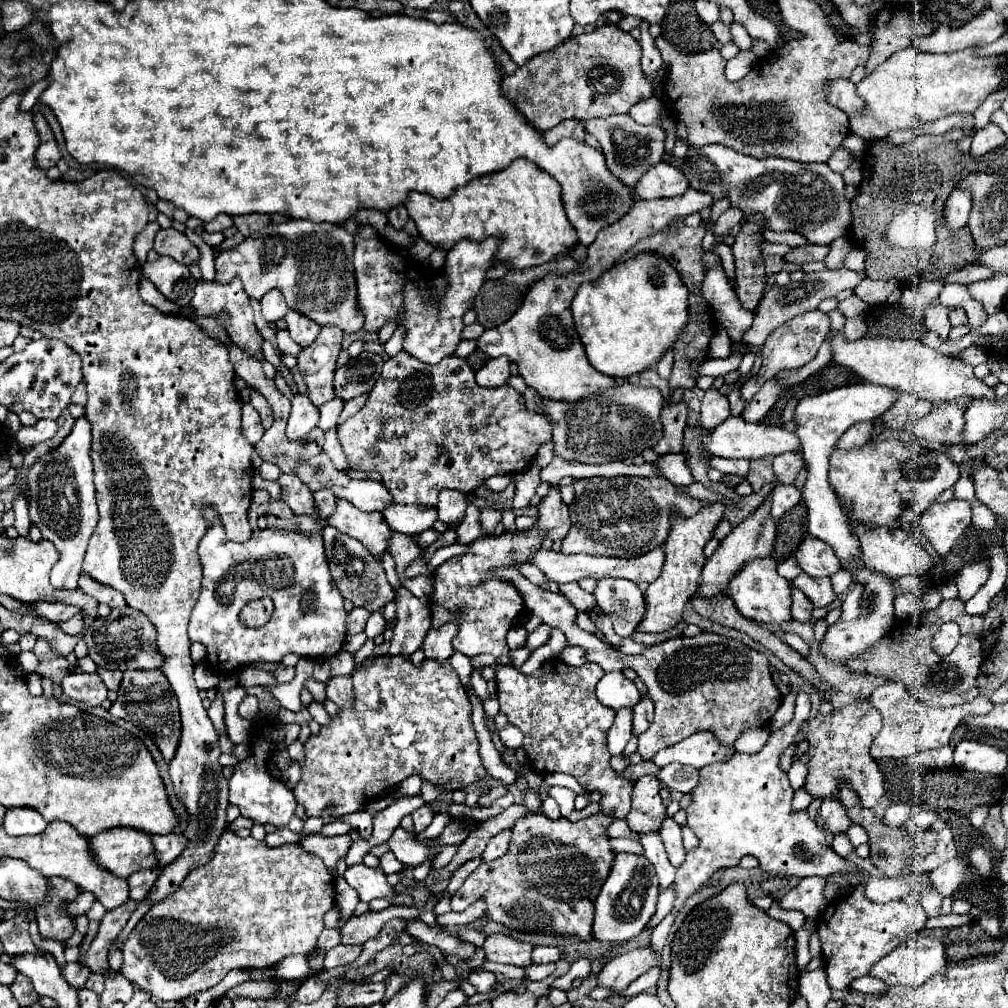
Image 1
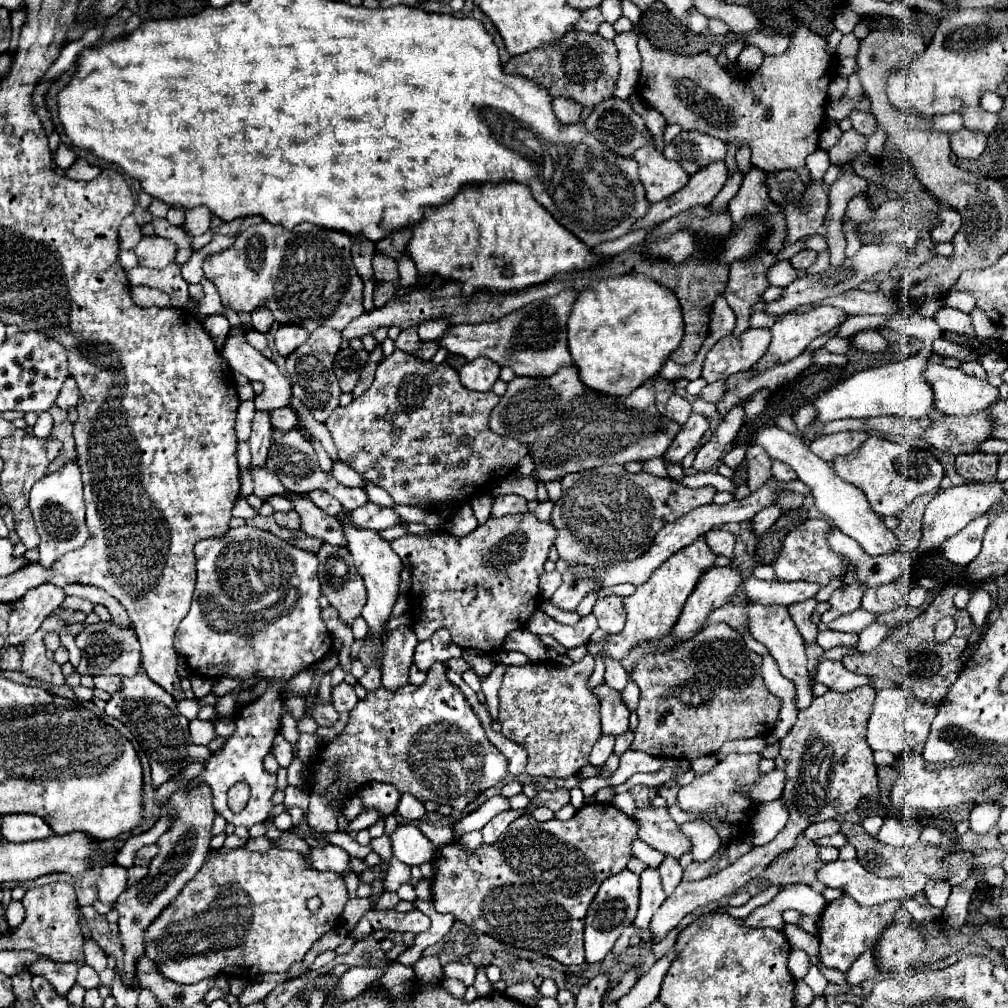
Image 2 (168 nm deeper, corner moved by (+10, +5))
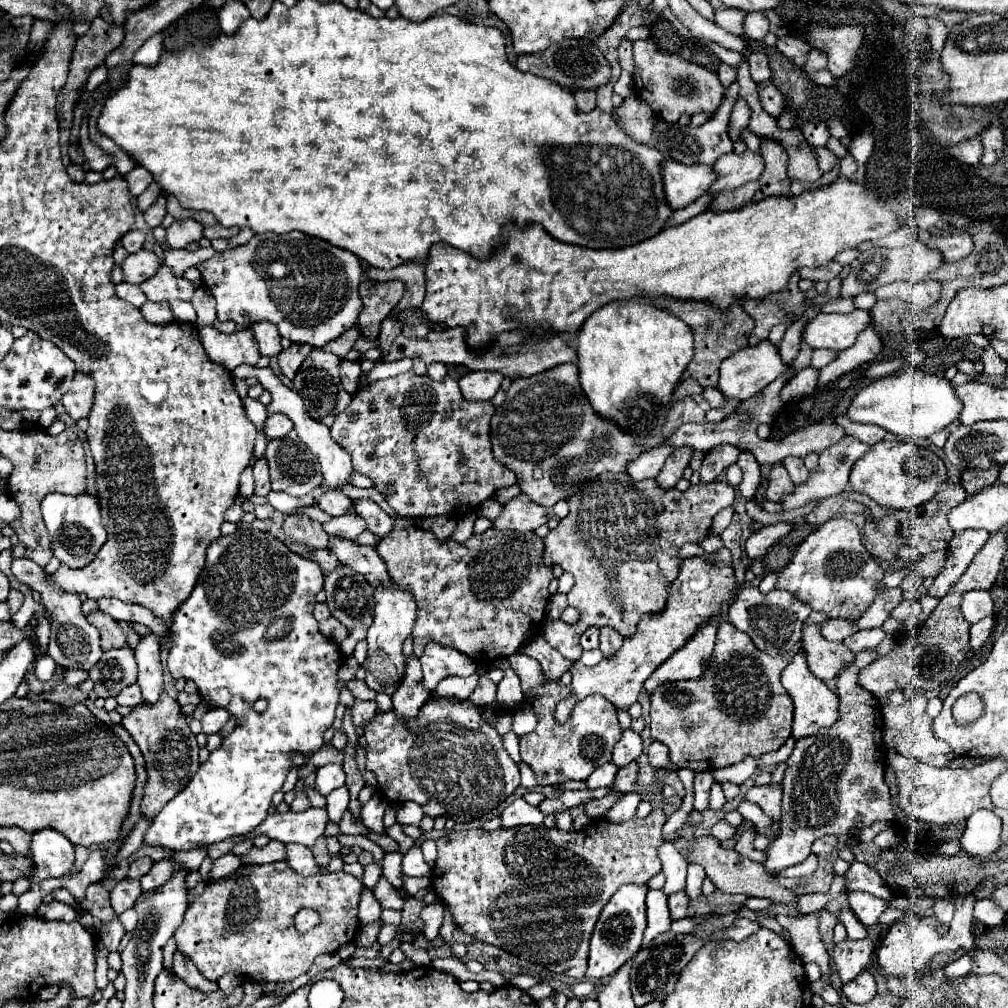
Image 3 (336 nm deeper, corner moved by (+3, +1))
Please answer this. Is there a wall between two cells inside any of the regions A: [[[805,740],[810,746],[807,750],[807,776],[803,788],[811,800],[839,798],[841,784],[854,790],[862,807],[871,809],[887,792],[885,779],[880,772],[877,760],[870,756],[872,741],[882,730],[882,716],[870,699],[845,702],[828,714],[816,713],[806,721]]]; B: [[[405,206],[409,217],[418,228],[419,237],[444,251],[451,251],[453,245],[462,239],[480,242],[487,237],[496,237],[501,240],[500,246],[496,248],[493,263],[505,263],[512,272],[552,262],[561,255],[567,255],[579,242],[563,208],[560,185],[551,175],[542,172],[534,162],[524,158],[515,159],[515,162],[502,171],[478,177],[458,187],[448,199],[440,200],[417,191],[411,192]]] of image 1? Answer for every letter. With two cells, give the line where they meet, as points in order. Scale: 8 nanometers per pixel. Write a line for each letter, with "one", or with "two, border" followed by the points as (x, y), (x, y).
A: one
B: one

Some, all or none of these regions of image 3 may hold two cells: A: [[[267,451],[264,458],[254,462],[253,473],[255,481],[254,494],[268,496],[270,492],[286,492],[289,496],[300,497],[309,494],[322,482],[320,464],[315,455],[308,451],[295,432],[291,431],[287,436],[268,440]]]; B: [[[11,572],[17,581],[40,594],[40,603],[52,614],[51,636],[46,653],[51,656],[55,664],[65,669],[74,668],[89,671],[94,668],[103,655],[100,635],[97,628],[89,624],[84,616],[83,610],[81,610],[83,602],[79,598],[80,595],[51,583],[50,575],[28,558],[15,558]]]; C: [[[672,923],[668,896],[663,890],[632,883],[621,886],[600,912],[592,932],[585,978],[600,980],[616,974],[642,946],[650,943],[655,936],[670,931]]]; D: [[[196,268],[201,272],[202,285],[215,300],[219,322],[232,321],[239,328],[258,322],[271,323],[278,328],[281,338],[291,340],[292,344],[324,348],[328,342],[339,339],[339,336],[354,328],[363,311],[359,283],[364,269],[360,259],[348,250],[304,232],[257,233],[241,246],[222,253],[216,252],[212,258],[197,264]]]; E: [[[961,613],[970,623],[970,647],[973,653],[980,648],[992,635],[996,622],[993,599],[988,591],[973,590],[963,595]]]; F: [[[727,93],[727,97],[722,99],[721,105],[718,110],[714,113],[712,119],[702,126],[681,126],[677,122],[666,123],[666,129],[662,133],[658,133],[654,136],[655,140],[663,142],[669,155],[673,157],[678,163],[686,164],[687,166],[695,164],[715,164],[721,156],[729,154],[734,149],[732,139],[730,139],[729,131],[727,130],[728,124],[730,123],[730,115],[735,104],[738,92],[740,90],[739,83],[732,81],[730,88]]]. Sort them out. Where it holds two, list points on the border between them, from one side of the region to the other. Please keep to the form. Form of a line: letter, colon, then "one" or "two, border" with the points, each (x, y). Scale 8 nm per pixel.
A: two, border (265, 457), (269, 473), (269, 485), (272, 490)
B: one
C: two, border (648, 889), (645, 895), (646, 927), (643, 932), (642, 945)
D: one
E: two, border (994, 616), (987, 615), (981, 620), (970, 624)
F: one

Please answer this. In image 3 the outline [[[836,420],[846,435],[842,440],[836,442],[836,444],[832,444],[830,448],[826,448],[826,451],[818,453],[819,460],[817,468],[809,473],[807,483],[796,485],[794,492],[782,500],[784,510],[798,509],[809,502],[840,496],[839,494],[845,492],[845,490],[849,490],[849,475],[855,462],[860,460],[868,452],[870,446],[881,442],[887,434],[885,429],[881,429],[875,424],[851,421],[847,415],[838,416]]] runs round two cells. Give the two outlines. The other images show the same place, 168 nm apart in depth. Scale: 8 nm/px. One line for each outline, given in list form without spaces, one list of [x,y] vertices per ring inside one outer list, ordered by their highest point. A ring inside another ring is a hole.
[[[847,415],[838,416],[836,420],[846,435],[853,436],[865,444],[870,444],[870,446],[881,442],[887,434],[885,429],[881,429],[875,424],[851,421]]]
[[[845,435],[842,440],[832,444],[826,451],[818,453],[818,465],[813,472],[809,473],[806,484],[796,485],[792,494],[789,494],[782,500],[784,510],[791,510],[803,507],[809,502],[820,501],[828,497],[840,496],[845,490],[849,490],[849,475],[857,460],[860,460],[868,452],[870,444],[865,444],[857,438]]]

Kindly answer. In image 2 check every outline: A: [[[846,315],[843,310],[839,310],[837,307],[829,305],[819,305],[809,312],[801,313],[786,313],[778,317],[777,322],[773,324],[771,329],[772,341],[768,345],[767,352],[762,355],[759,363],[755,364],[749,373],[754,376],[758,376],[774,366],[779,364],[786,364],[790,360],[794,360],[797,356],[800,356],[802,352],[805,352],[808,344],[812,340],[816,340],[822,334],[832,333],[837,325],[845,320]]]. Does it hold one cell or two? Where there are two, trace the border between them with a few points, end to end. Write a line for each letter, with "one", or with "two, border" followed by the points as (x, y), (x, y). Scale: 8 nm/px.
A: one

